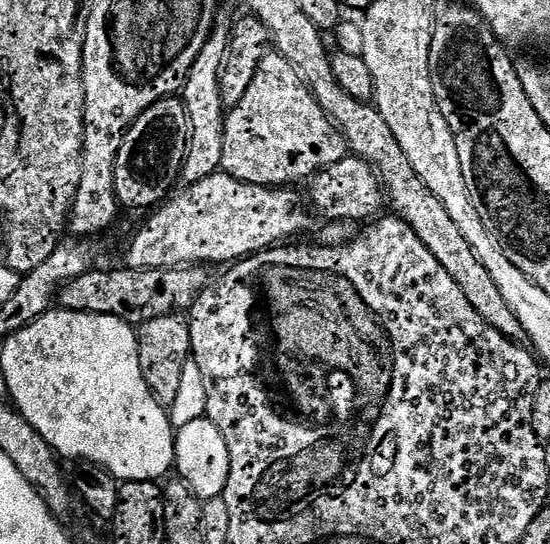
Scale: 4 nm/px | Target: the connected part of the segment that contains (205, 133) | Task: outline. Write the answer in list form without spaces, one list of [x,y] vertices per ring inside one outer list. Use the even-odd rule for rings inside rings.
[[[214,26],[183,84],[183,102],[185,112],[189,114],[189,154],[185,156],[185,167],[181,171],[181,179],[186,184],[198,183],[221,171],[227,114],[227,104],[221,96],[221,75],[229,54],[230,36],[228,26]]]

